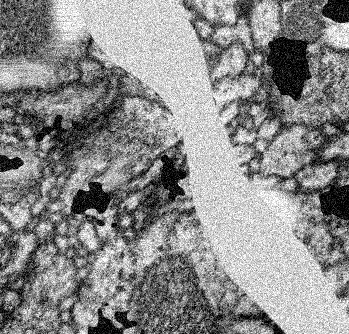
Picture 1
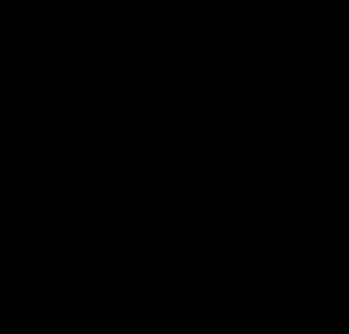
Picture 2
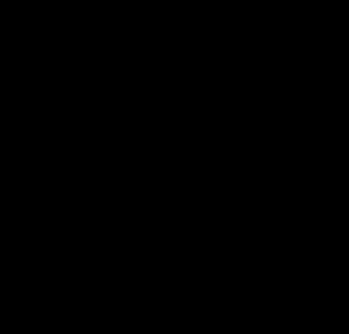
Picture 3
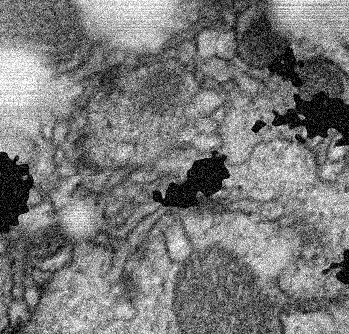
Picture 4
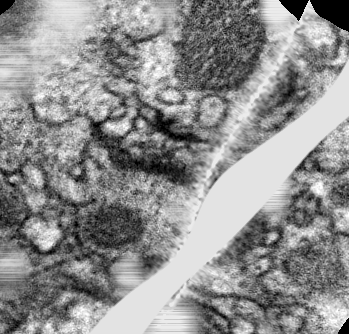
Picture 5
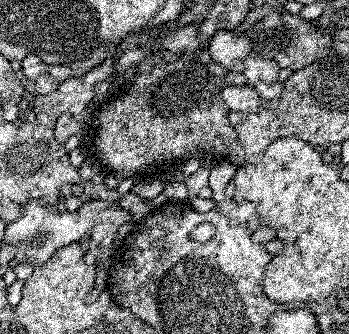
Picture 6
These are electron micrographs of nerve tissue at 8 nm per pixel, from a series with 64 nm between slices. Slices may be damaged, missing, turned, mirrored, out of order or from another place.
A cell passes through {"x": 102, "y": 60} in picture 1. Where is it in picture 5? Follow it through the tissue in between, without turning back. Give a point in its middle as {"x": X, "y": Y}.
{"x": 82, "y": 268}

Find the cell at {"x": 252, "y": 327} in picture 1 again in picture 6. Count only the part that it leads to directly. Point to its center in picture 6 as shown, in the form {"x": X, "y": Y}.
{"x": 297, "y": 332}

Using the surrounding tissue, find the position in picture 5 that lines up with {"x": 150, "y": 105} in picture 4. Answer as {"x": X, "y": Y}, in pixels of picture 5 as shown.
{"x": 128, "y": 223}

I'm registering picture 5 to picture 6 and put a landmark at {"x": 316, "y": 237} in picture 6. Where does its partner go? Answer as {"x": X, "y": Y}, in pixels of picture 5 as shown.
{"x": 88, "y": 30}

